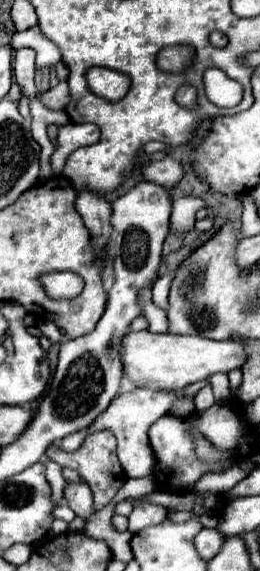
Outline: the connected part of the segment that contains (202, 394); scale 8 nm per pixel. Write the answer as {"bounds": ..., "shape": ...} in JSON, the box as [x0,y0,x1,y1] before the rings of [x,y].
{"bounds":[195,385,215,409],"shape":[[[205,385],[205,387],[195,395],[195,409],[207,409],[207,407],[211,407],[213,403],[215,403],[213,391],[211,391],[209,385]]]}

